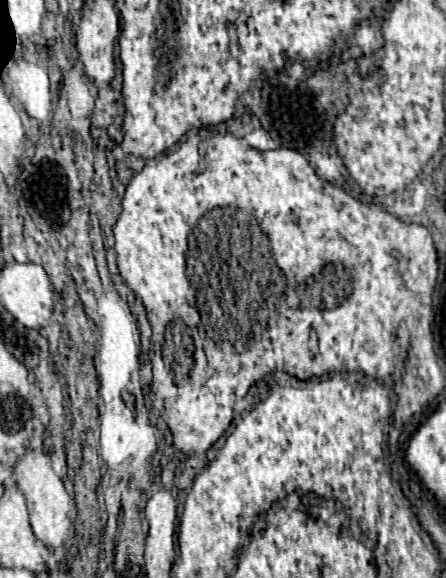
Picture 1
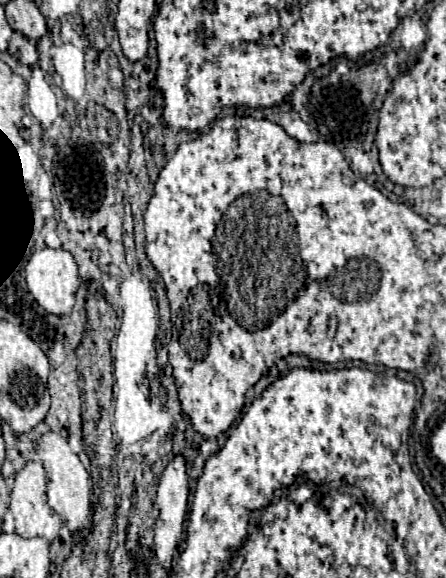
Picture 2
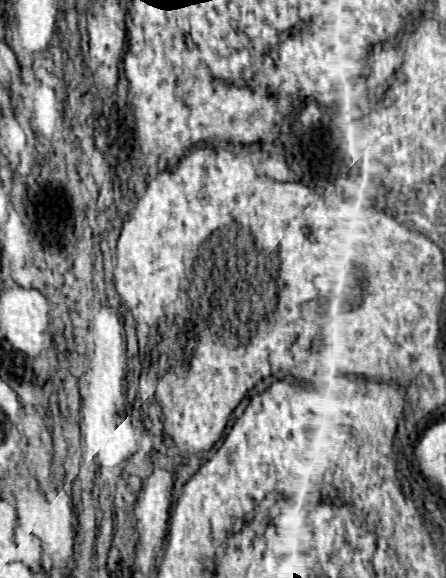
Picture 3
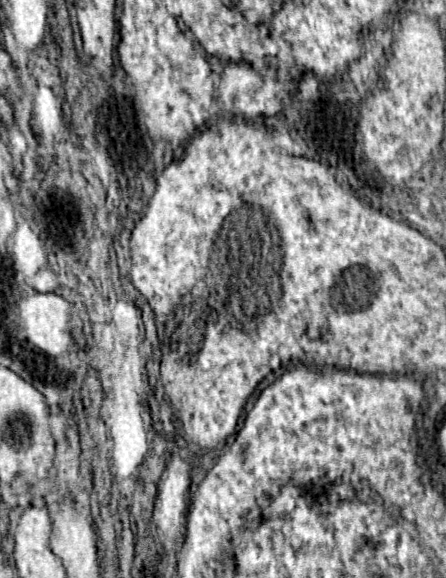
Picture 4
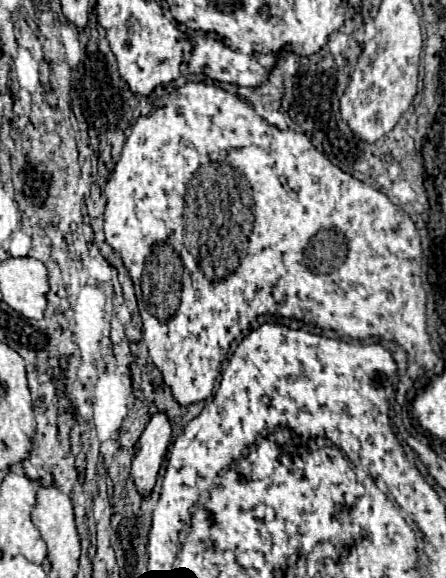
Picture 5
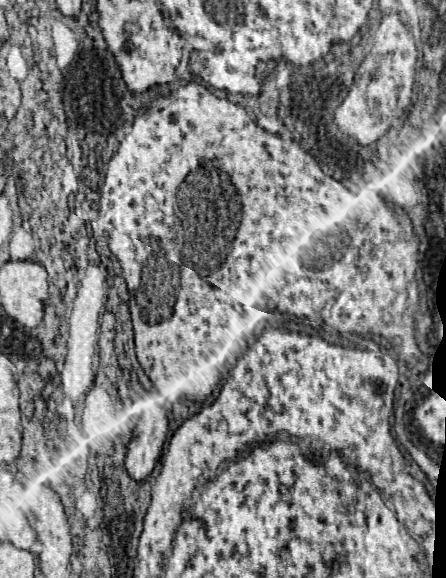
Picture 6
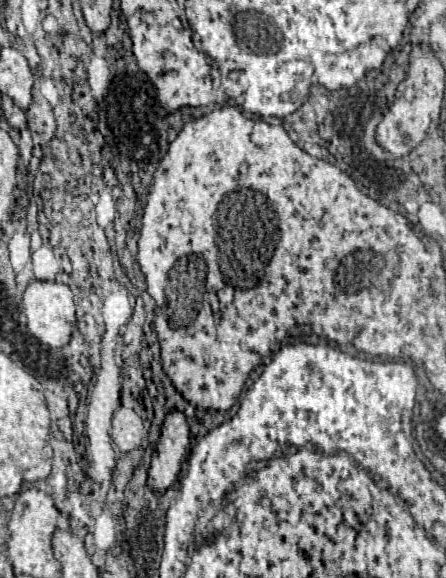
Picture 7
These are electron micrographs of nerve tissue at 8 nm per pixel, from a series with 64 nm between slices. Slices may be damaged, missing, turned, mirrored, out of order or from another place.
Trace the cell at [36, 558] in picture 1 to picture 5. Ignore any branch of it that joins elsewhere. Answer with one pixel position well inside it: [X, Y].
[16, 535]

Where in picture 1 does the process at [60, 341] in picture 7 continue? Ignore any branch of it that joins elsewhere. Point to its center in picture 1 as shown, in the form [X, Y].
[25, 291]

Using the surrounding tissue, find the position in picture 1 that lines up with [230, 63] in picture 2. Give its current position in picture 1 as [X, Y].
[192, 79]

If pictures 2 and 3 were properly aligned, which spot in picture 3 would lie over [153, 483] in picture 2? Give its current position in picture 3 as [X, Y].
[133, 506]

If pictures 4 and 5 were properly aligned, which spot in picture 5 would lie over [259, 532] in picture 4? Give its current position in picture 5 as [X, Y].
[239, 492]

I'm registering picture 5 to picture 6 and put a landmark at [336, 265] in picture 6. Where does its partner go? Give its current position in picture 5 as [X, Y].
[342, 266]

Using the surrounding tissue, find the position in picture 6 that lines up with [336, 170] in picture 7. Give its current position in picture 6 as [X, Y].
[302, 150]

